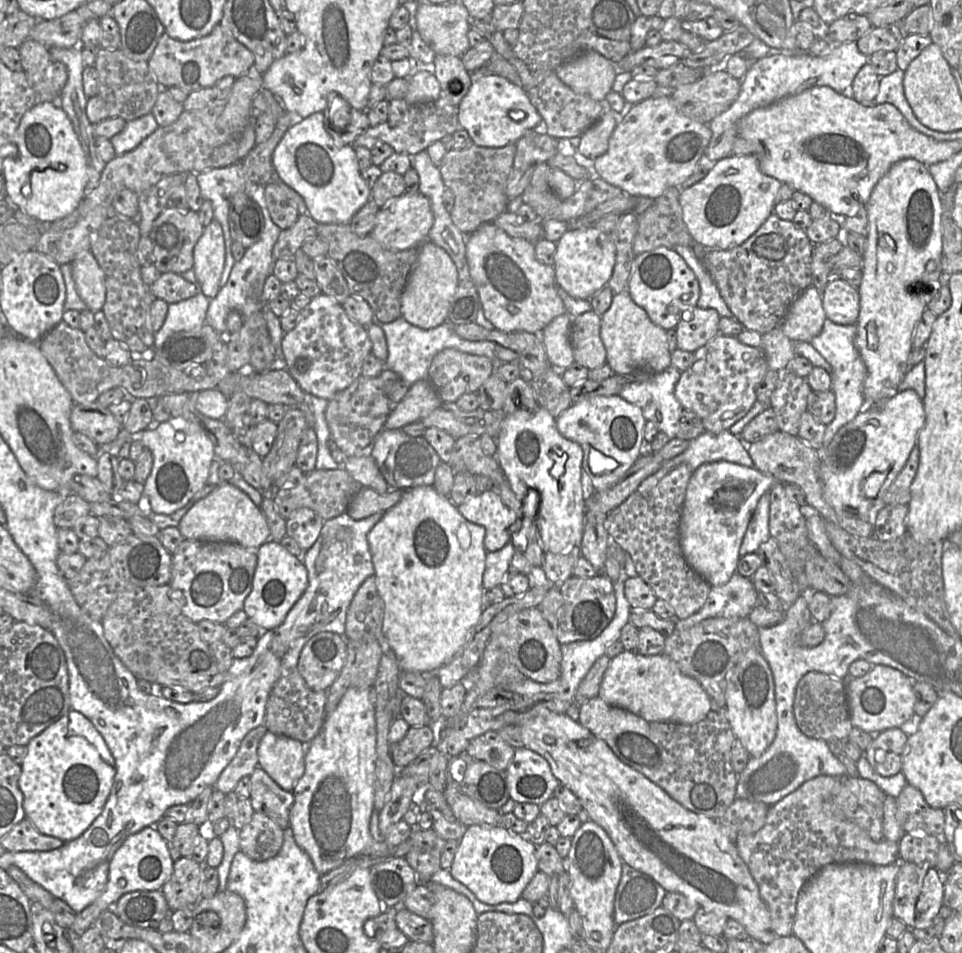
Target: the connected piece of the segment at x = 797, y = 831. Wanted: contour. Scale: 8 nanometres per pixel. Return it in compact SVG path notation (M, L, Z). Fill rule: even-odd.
M820 775L804 782L795 791L769 807L765 824L759 831L750 835L741 835L736 840L738 853L758 886L760 897L770 914L772 930L778 936L792 934L799 892L805 882L824 866L848 862L872 865L889 865L899 862L899 842L885 839L873 841L857 824L836 817L830 810L830 797L838 778Z

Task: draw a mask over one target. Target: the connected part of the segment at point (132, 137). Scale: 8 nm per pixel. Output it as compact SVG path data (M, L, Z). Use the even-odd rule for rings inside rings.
M152 113L127 121L123 130L110 139L116 156L134 150L158 127Z

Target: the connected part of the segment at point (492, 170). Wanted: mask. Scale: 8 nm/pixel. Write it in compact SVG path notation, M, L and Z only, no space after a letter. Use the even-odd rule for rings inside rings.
M472 144L467 149L451 149L445 154L439 169L444 185L454 195L451 219L462 233L471 234L483 223L492 222L506 211L509 199L505 190L515 153L516 144L501 148L480 147Z

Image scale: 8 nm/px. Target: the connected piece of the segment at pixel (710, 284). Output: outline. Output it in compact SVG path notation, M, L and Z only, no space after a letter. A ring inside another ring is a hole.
M675 246L673 248L686 262L695 274L700 288L700 295L697 307L702 309L715 309L720 317L734 318L725 301L721 297L719 290L704 268L702 262L697 258L692 247Z

